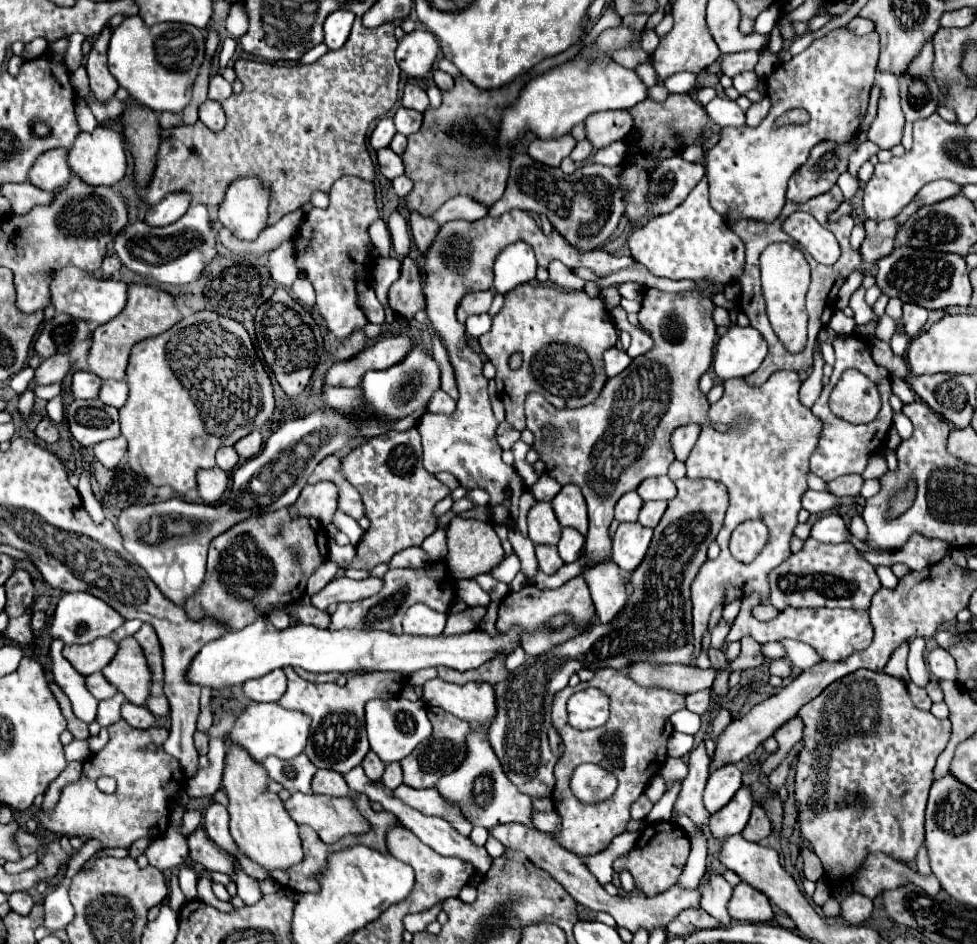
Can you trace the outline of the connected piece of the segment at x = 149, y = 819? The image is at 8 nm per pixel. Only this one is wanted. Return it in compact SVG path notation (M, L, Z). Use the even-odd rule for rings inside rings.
M119 720L117 724L109 726L111 740L103 750L93 754L83 762L83 774L77 782L67 784L61 792L61 798L53 810L37 810L39 824L57 836L79 836L79 838L97 838L107 848L129 848L137 838L157 838L167 830L169 824L169 800L185 788L185 774L181 772L181 766L177 760L173 760L163 750L163 742L167 740L169 732L165 728L151 728L151 730L137 730L131 728L125 720ZM147 744L155 744L157 752L145 752ZM99 776L113 776L117 780L115 794L103 794L95 782Z

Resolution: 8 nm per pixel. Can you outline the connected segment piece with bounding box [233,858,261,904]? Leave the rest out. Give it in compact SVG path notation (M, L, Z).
M235 858L235 874L233 880L237 884L237 896L245 902L245 904L255 904L257 898L261 898L261 888L259 888L259 880L251 878L245 874L245 870L239 864L239 858Z

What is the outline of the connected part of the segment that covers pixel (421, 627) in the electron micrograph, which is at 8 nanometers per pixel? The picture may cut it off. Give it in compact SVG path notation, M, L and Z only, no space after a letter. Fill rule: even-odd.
M415 604L407 610L403 618L403 632L405 634L425 634L425 636L437 636L445 630L447 614L435 612L429 606Z

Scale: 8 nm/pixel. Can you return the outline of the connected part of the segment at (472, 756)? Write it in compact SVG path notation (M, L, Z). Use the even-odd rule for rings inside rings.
M473 726L471 732L467 734L467 754L463 764L443 776L437 782L437 790L443 796L449 796L449 800L453 800L453 804L461 804L461 808L465 808L465 816L469 816L473 826L483 826L483 828L493 828L499 824L525 824L527 828L535 828L531 822L533 816L533 804L531 804L531 796L521 794L511 780L507 778L507 774L503 772L503 766L499 762L499 758L495 756L489 738L487 738L487 730L483 726Z

